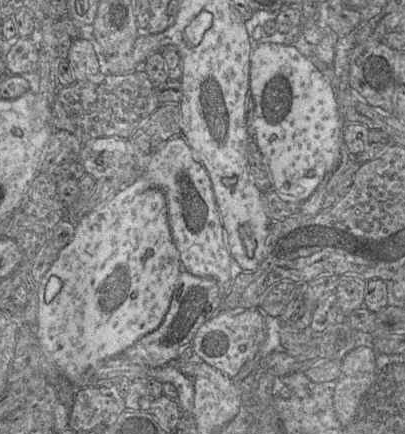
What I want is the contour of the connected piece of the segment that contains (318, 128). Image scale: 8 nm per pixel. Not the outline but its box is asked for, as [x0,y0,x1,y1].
[249,43,349,203]

